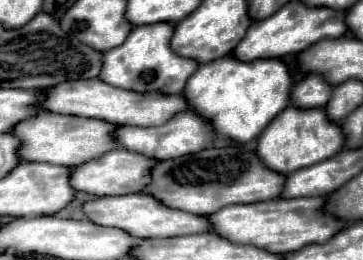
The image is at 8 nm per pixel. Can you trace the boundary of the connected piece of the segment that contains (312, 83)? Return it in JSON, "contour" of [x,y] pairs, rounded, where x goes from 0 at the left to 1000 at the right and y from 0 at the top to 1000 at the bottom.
{"contour":[[[848,285],[821,315],[821,331],[810,323],[799,362],[799,400],[826,423],[887,415],[893,392],[904,392],[909,362],[915,362],[915,331],[887,292]]]}

